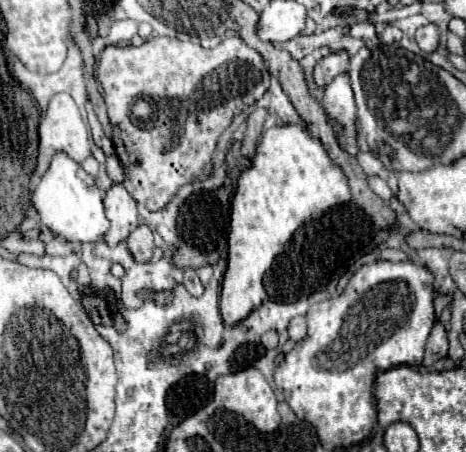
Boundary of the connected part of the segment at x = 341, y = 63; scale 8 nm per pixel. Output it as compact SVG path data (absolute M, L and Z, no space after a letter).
M335 51L327 57L321 57L317 65L313 67L313 79L317 87L329 85L337 75L349 71L349 53L347 51Z

